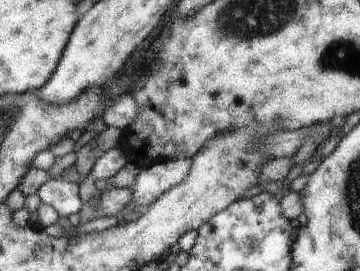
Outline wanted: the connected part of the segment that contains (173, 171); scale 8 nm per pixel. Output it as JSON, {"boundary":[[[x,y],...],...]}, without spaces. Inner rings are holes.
{"boundary":[[[173,158],[142,167],[133,185],[131,202],[120,216],[134,211],[137,206],[147,206],[166,190],[179,184],[189,172],[192,158]]]}

